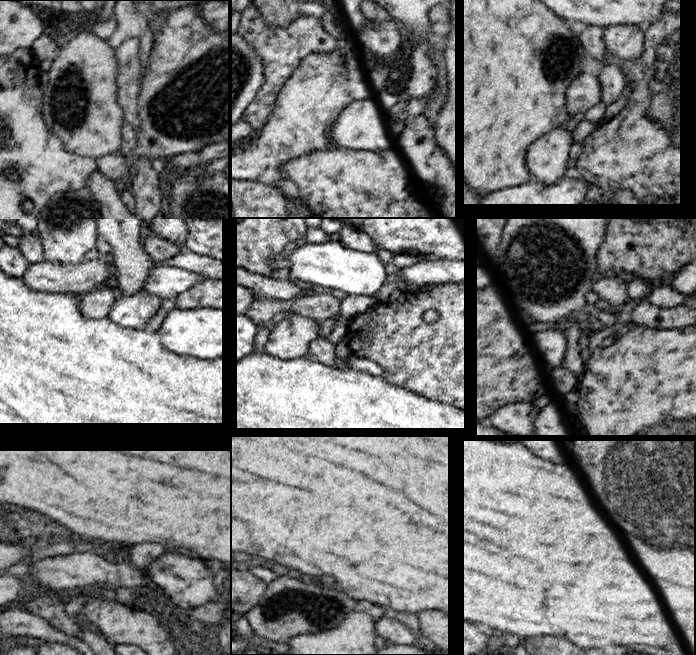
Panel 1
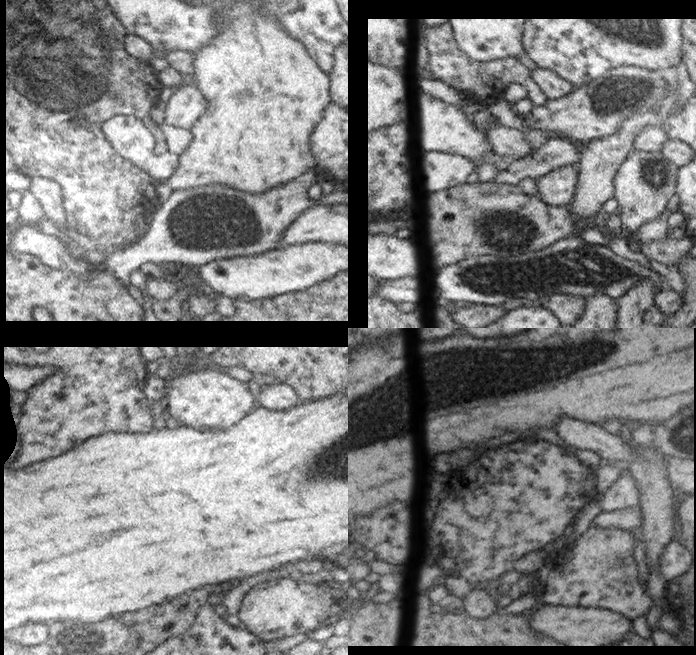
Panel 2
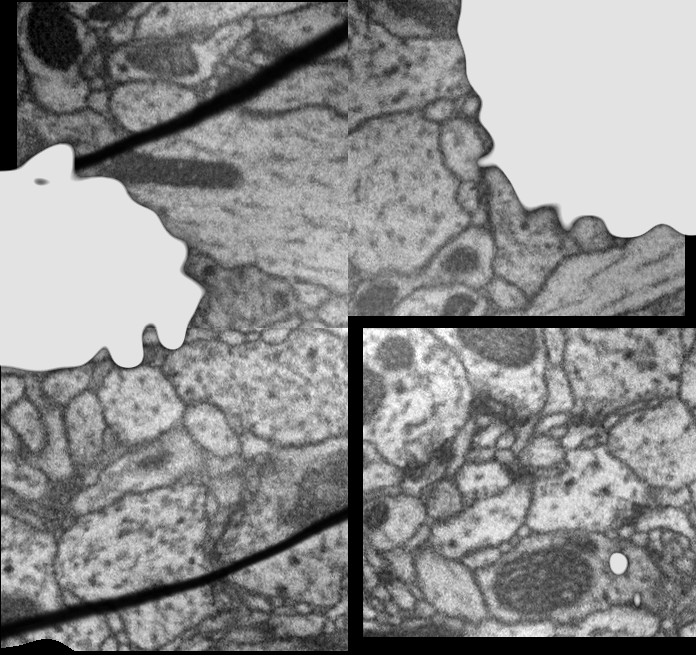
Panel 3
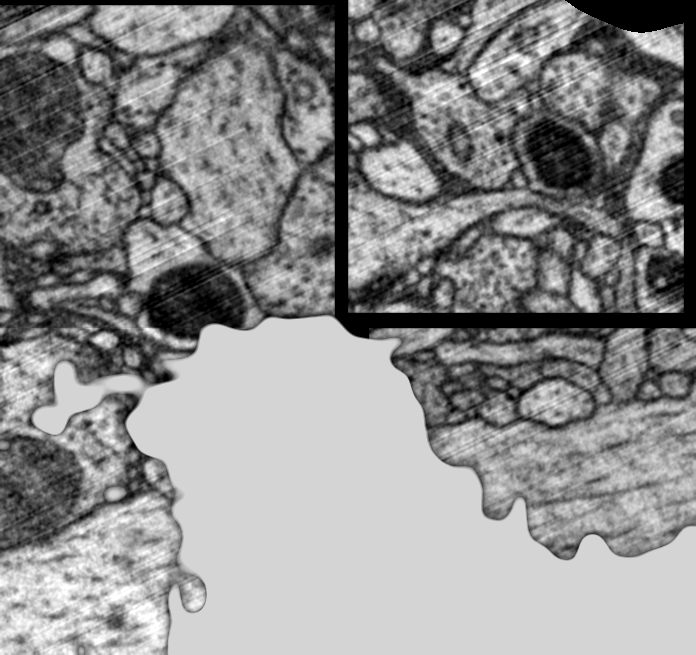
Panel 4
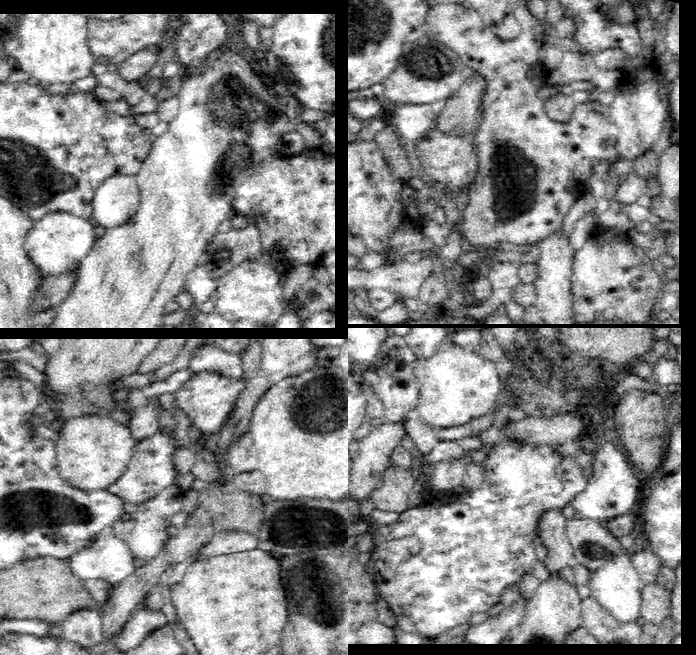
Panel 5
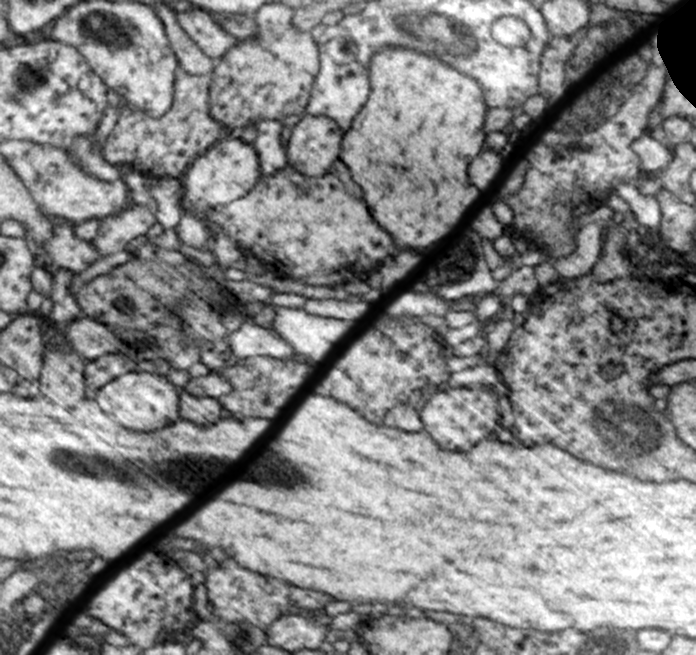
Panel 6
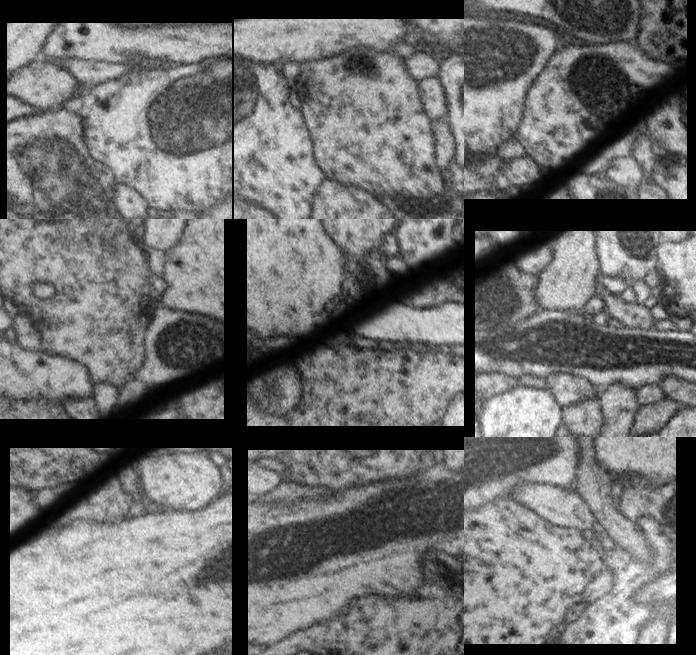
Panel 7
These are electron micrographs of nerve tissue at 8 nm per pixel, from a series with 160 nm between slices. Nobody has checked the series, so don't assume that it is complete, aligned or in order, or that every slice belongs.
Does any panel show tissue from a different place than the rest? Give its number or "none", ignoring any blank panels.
5

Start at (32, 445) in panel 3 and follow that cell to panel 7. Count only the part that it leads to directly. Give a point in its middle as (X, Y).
(652, 418)

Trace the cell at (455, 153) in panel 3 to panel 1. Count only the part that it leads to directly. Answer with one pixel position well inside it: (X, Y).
(547, 156)

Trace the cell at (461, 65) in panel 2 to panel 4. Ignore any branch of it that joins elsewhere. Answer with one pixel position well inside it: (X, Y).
(439, 101)

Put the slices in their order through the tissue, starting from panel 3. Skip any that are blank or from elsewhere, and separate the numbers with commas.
3, 7, 2, 6, 4, 1

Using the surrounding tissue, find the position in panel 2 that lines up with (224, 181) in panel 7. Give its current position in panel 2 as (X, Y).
(242, 33)

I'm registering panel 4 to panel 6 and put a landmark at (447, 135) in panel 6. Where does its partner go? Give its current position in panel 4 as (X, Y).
(203, 171)

